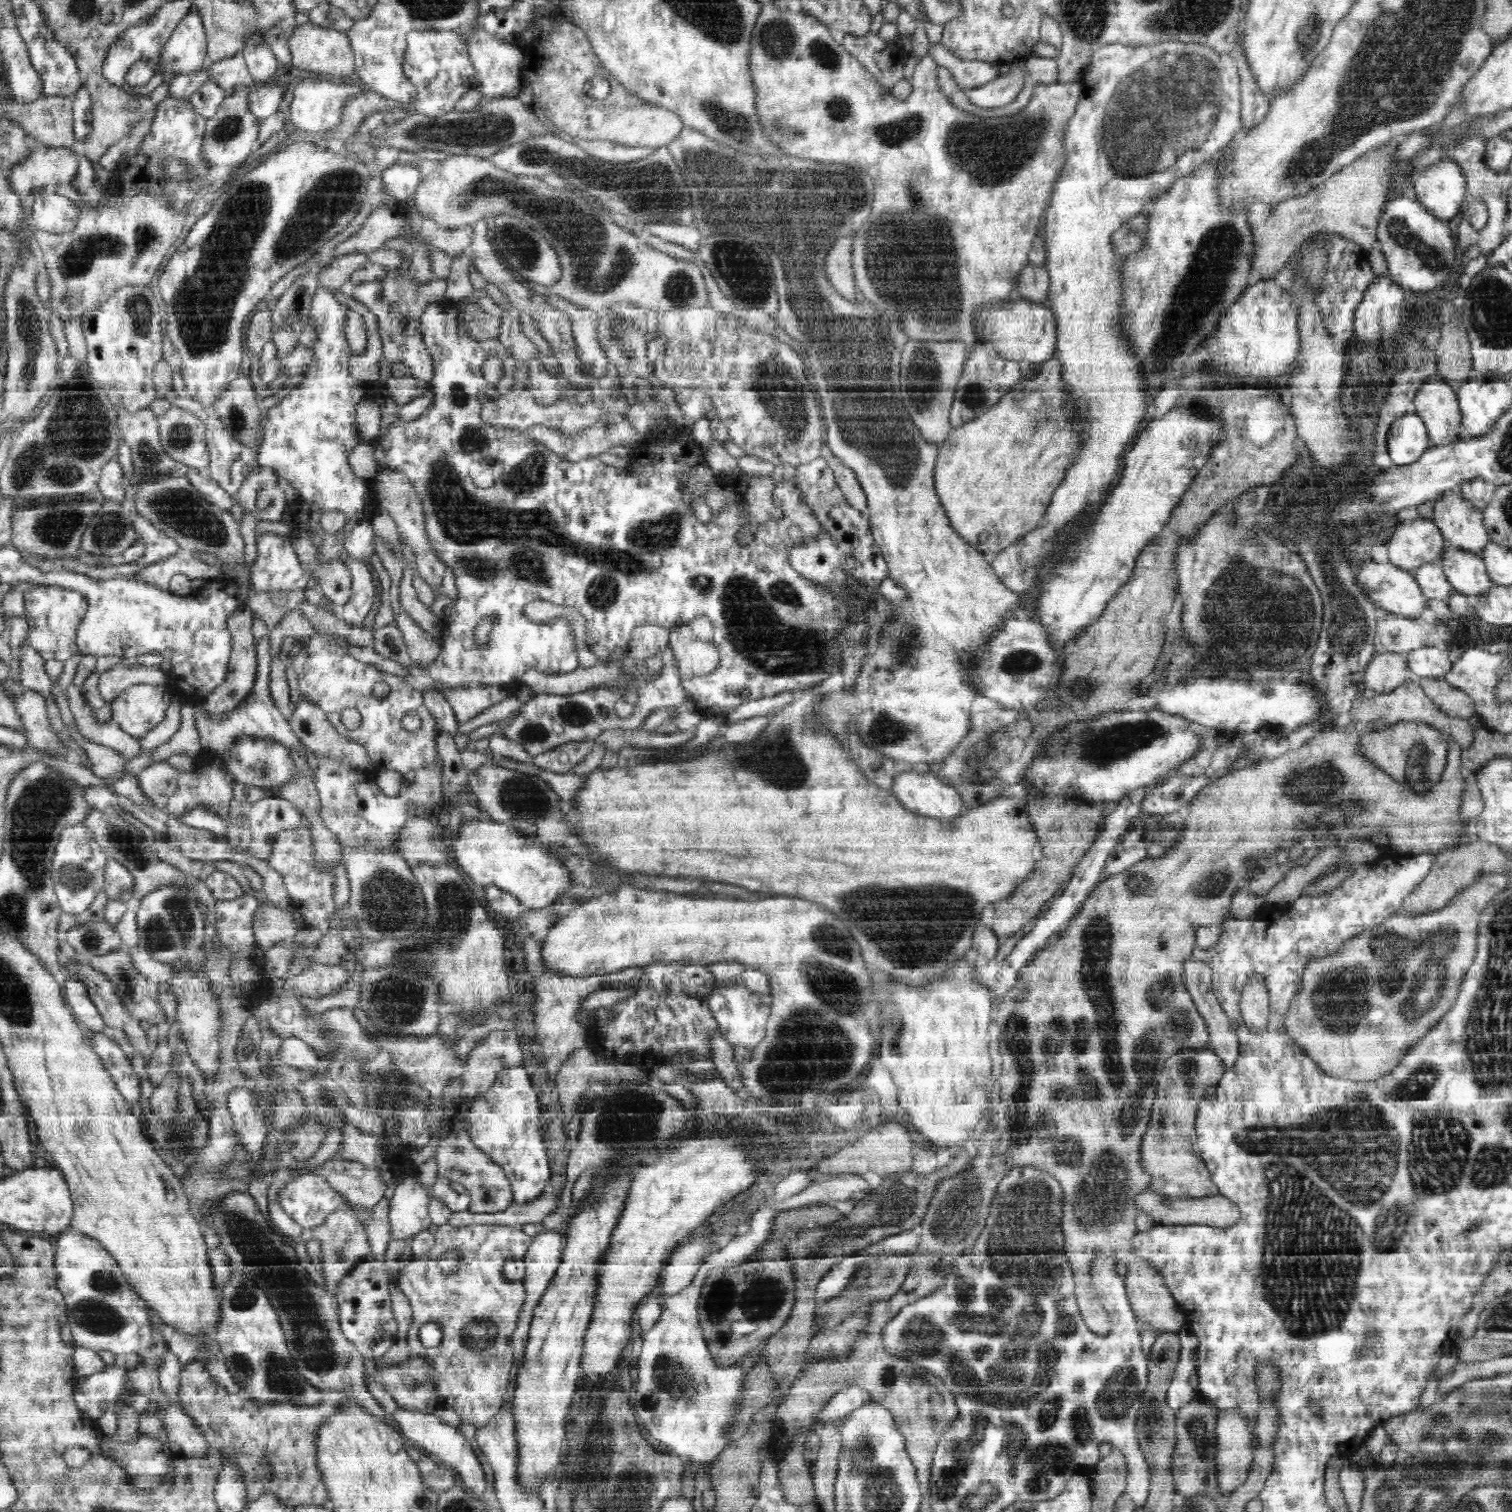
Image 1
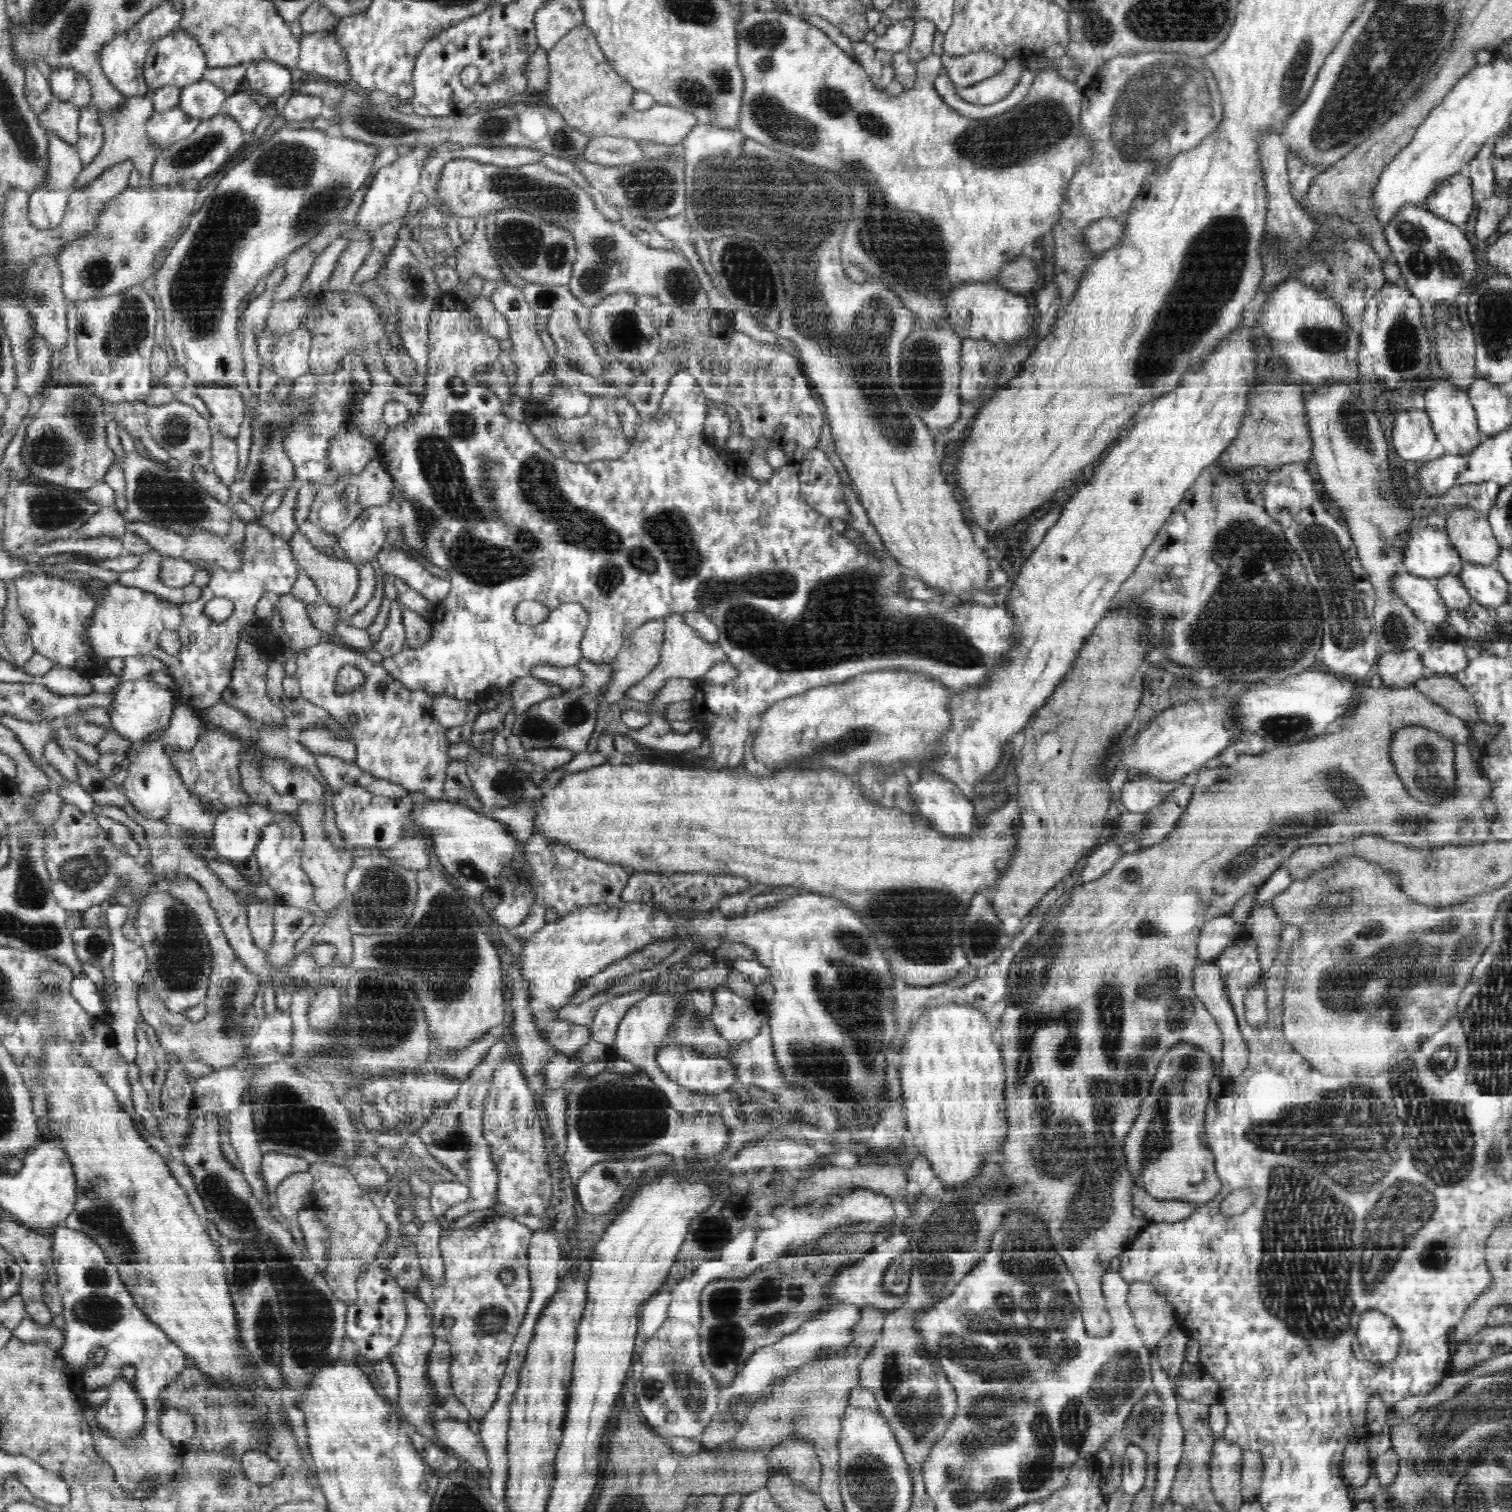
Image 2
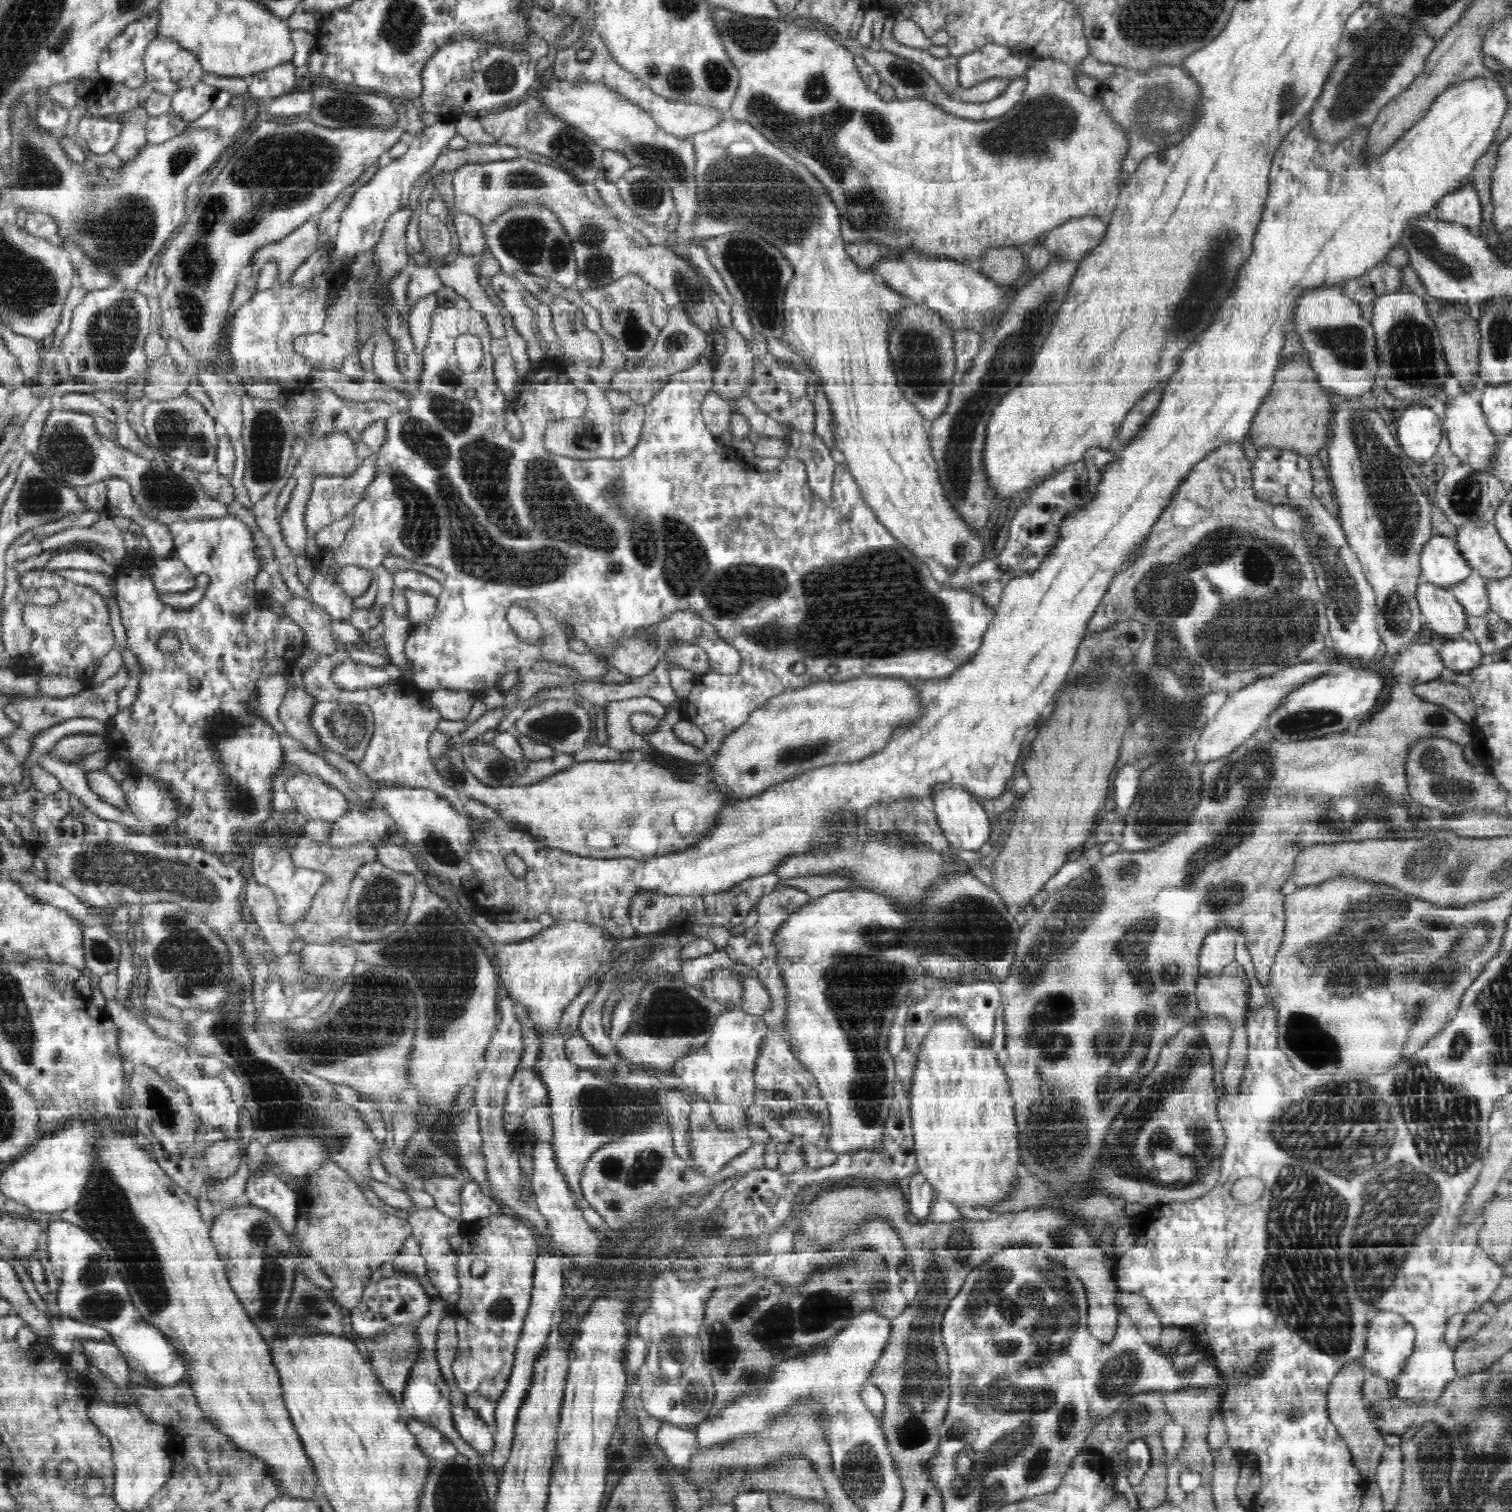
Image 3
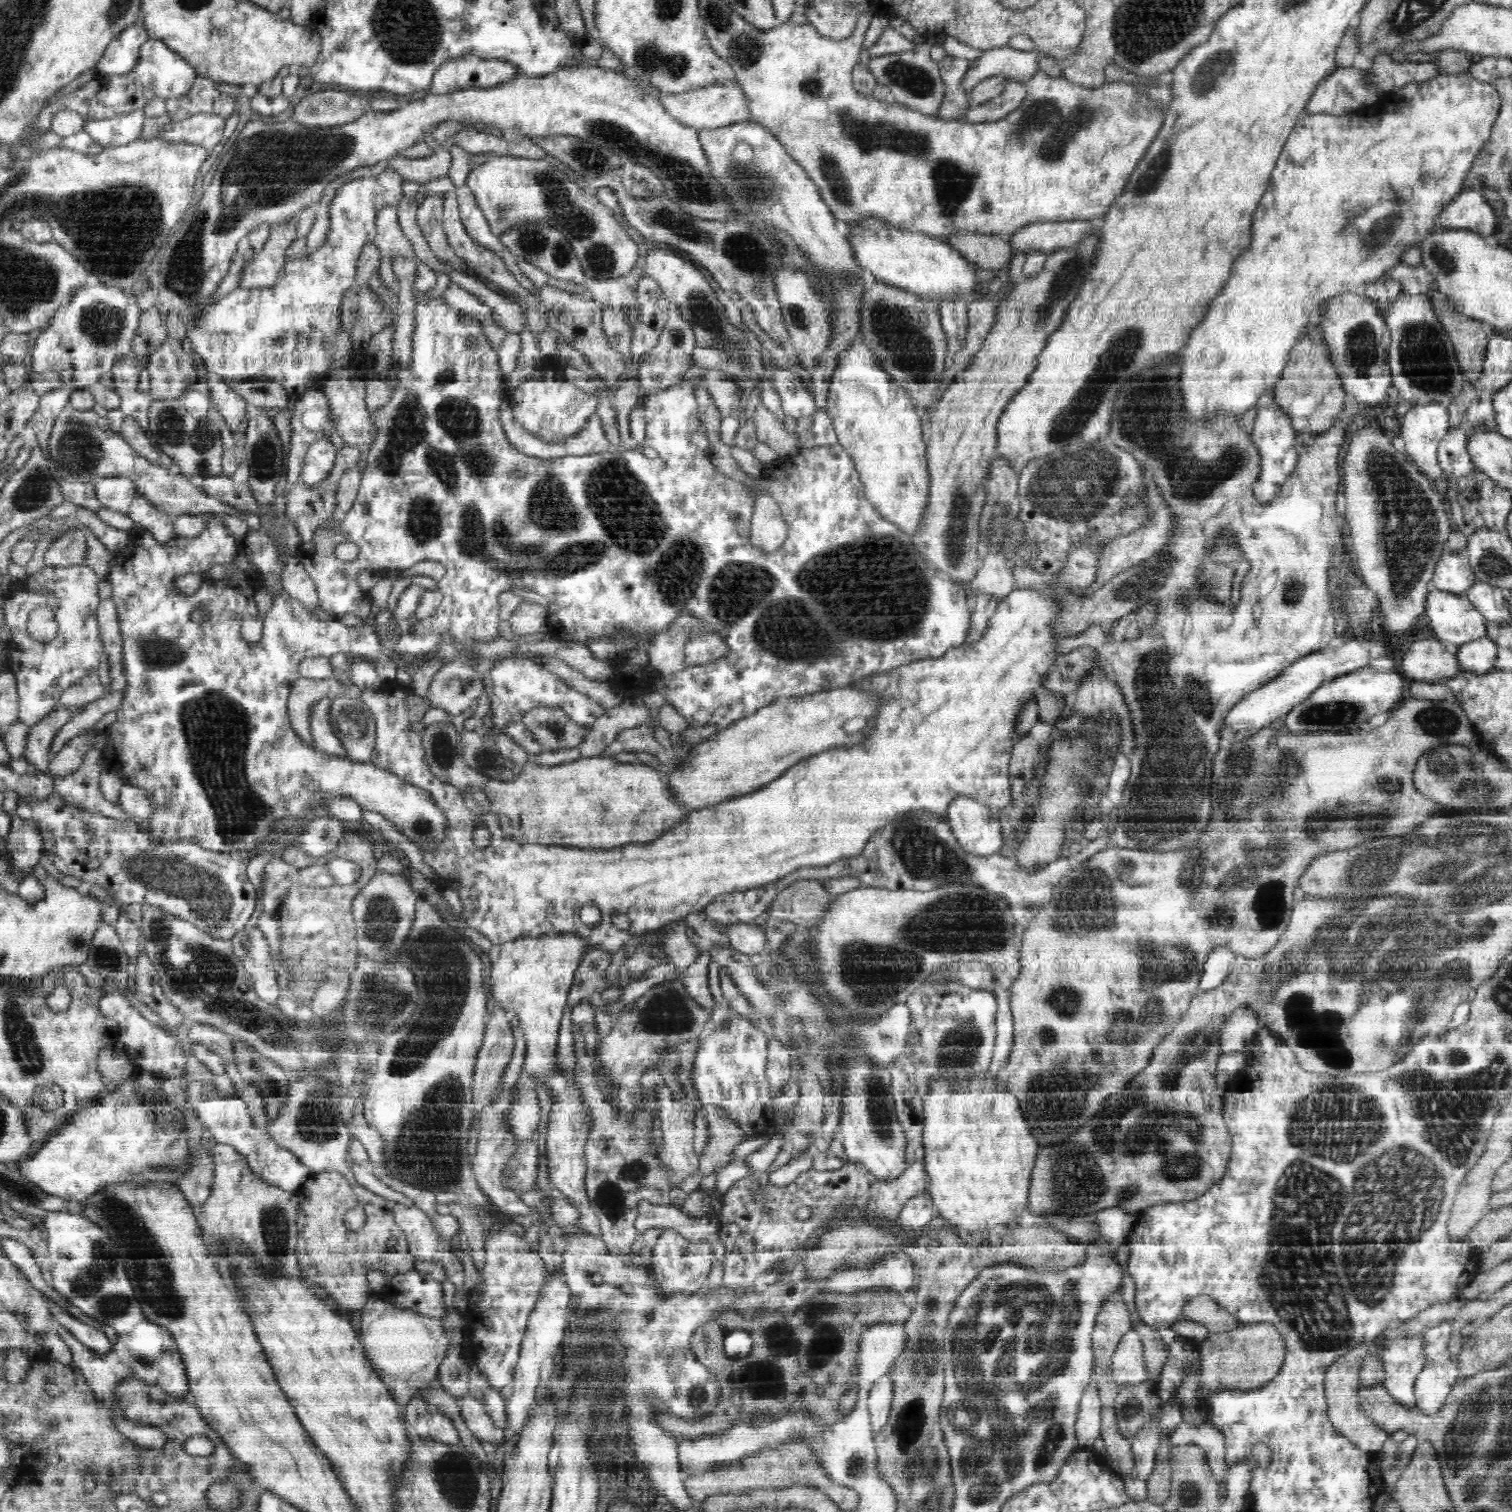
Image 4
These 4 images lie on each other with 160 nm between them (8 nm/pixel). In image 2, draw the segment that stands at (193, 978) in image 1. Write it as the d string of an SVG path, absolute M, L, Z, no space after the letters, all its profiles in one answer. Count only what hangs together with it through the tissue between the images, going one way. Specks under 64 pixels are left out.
M108 926L104 928L110 932L115 951L110 968L113 970L113 980L117 986L116 1002L112 1002L112 1005L117 1006L113 1008L114 1011L111 1017L113 1023L111 1027L117 1038L116 1044L120 1057L125 1058L125 1061L130 1063L138 1056L137 1030L140 1030L139 1022L141 1020L141 1012L137 1003L137 992L138 988L140 988L141 980L148 977L148 957L146 957L147 953L140 947L138 942L130 941L122 935L122 930L108 929Z

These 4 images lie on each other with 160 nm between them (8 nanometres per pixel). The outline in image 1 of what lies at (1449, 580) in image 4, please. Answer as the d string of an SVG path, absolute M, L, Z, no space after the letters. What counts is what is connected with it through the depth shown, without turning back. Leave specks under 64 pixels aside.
M1424 517L1403 521L1384 545L1390 563L1411 573L1426 564L1440 563L1447 546L1436 523Z

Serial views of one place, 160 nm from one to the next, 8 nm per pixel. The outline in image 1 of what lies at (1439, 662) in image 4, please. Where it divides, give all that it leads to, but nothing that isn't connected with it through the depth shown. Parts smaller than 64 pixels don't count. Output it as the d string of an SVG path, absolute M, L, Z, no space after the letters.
M1377 653L1368 663L1362 687L1377 694L1388 693L1406 683L1409 676L1407 657L1403 653Z

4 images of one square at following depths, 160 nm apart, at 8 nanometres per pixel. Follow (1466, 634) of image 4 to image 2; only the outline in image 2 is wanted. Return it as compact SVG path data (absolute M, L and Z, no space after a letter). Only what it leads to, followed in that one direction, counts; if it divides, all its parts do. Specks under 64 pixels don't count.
M1402 572L1394 578L1394 589L1395 595L1429 626L1438 625L1447 619L1450 609L1439 595L1434 579Z

